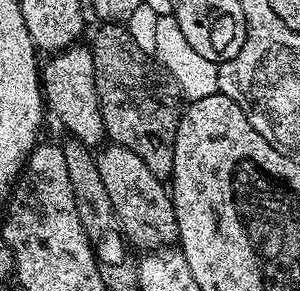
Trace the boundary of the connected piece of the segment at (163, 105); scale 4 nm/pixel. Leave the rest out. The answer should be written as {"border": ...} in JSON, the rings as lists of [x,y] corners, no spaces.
{"border":[[[124,24],[99,25],[96,37],[90,41],[94,58],[94,82],[100,99],[100,109],[104,119],[104,131],[107,139],[113,144],[126,146],[126,150],[134,150],[142,162],[146,162],[150,174],[167,181],[174,166],[174,142],[176,131],[182,115],[182,96],[168,72],[127,32]]]}

